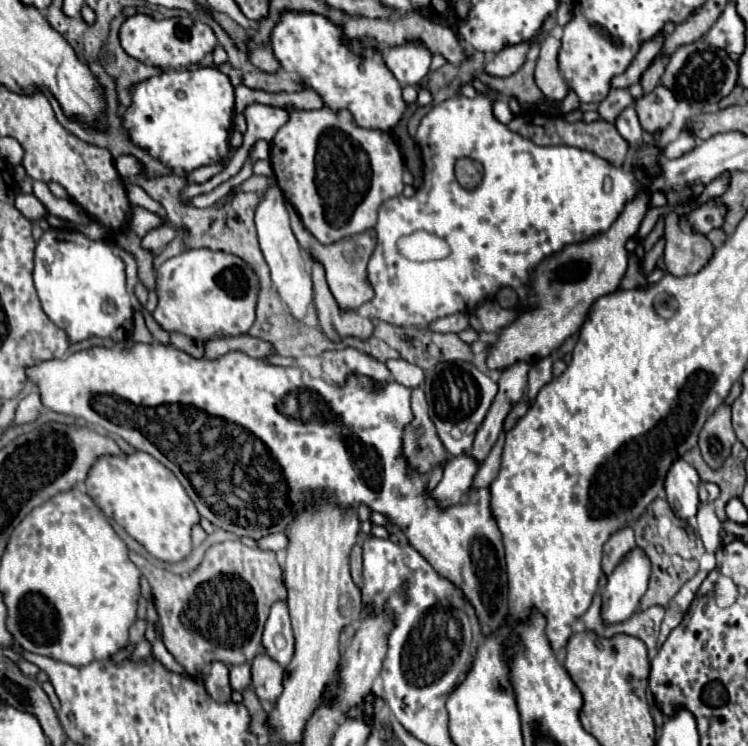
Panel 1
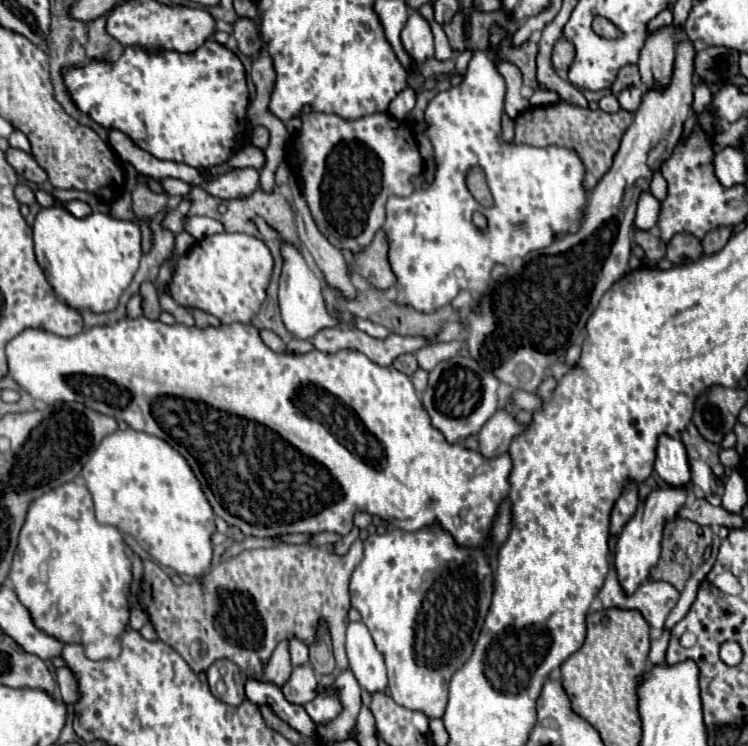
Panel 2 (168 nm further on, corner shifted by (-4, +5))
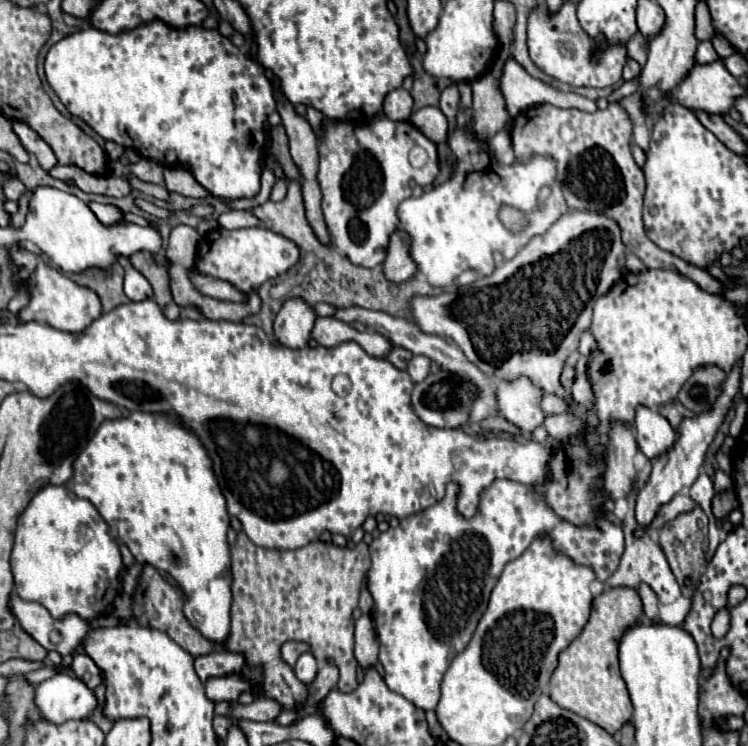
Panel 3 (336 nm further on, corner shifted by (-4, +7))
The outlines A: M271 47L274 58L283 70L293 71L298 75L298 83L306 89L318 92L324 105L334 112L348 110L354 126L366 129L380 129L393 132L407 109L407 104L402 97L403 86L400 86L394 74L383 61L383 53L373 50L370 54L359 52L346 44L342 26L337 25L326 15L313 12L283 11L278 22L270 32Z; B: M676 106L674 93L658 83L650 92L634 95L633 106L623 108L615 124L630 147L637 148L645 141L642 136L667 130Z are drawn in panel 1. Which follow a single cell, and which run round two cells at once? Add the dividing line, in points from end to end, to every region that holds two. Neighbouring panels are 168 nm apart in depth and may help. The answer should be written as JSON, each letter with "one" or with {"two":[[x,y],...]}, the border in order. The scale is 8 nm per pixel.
{"A":"one","B":{"two":[[633,105],[640,126],[646,134]]}}

